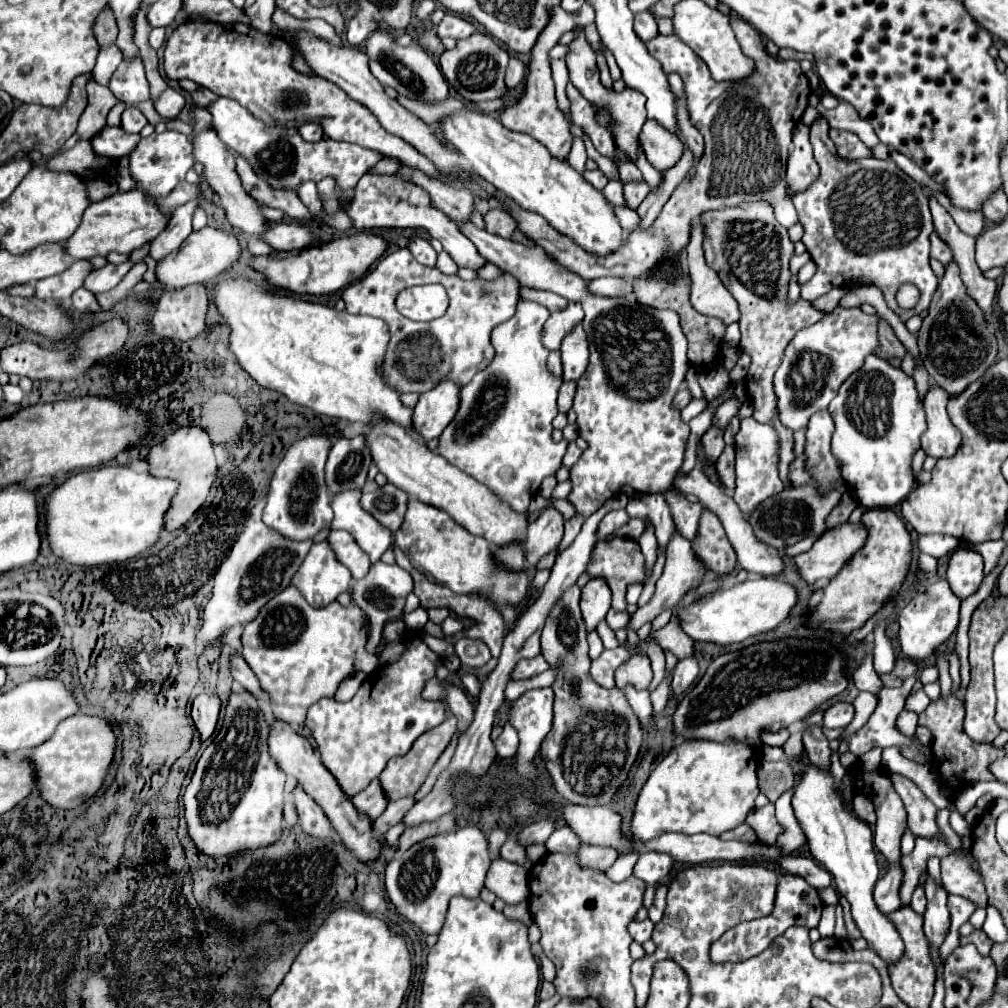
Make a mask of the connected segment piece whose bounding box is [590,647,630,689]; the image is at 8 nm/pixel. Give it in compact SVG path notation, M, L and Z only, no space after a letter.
M614 649L614 651L602 651L602 655L598 659L592 659L590 667L590 675L598 685L602 687L614 687L614 672L626 659L630 659L630 655L626 651Z

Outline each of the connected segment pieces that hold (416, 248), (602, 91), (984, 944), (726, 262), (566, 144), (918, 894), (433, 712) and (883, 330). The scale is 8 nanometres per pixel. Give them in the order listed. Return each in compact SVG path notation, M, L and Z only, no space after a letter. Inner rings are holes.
M410 237L408 249L416 257L418 263L424 263L428 267L436 265L436 251L430 247L430 243L426 239L422 239L422 237Z
M584 69L582 71L584 75L584 81L578 81L574 79L574 85L580 89L580 93L596 107L596 111L606 111L612 119L608 131L612 133L612 139L614 139L614 145L616 149L620 149L632 163L636 161L638 157L638 149L640 149L640 143L638 143L638 133L642 129L642 123L646 121L646 109L644 109L644 95L640 95L640 91L636 89L624 89L624 91L614 91L614 89L606 89L600 79L596 79L596 73L592 73L592 69Z
M982 929L972 931L968 937L960 937L960 943L974 943L982 955L988 955L990 949L992 949L992 945L994 945L992 939Z
M744 201L738 207L702 213L700 219L708 223L708 239L704 239L706 263L718 273L720 281L740 307L740 347L752 359L746 375L746 393L754 405L752 417L758 423L770 423L776 427L780 435L780 479L784 489L792 489L788 467L794 461L794 437L792 431L778 419L772 377L780 367L784 349L794 339L794 335L800 329L818 323L826 313L818 311L810 301L802 297L796 303L788 299L790 259L794 255L794 243L790 241L788 231L776 223L774 209L768 201Z
M585 2L582 9L576 15L568 15L564 9L556 7L556 11L552 11L552 19L548 23L548 29L544 29L540 33L540 39L536 41L534 49L532 49L532 59L528 65L528 75L526 75L526 87L524 93L518 97L518 101L510 107L506 107L504 111L500 111L500 121L504 121L504 125L512 131L518 133L526 133L532 139L536 139L538 143L542 143L554 157L558 159L568 159L570 147L572 147L572 133L570 133L570 121L568 117L558 109L556 97L554 97L554 81L552 81L552 71L550 71L550 57L548 51L558 43L560 35L570 31L574 25L590 25L595 21L595 11L593 7Z
M916 887L914 895L912 895L912 909L918 915L924 915L924 911L926 911L926 897L924 897L924 889L922 887Z
M408 635L404 643L406 649L400 659L372 671L350 701L340 703L336 699L320 699L308 709L306 725L318 743L320 757L348 797L360 793L374 777L378 777L388 759L406 755L422 733L446 719L444 701L426 701L420 697L424 683L436 677L442 657L414 635Z
M880 321L880 327L878 327L878 349L876 349L876 355L884 359L904 359L906 355L906 347L898 341L898 337L894 335L892 327L886 323L886 321Z

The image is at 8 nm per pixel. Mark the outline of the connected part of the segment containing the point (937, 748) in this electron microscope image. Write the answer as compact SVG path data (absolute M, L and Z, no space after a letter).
M954 691L948 697L938 697L934 701L930 701L930 705L920 713L920 725L926 725L932 731L932 769L940 779L940 785L946 787L948 791L956 791L964 785L976 783L976 781L992 781L994 775L990 771L990 765L1004 757L1006 751L1004 747L994 747L992 743L976 743L972 741L964 729L962 729L962 721L964 721L964 703L960 699L956 699Z

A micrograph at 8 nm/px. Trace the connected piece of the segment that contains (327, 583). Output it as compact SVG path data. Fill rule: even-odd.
M320 541L308 551L300 571L292 579L292 585L300 589L312 607L322 607L348 591L350 579L350 571L336 559L330 543Z

